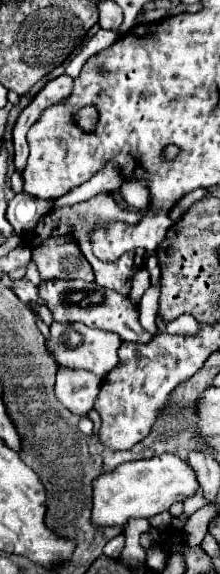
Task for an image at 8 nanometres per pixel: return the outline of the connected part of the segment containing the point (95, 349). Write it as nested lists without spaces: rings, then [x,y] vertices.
[[[53,322],[51,324],[51,340],[47,344],[47,348],[51,352],[51,358],[57,364],[63,364],[63,366],[69,366],[69,368],[89,370],[99,378],[103,378],[105,374],[109,374],[117,366],[119,346],[121,346],[119,334],[99,330],[99,328],[89,328],[85,324],[81,324],[81,332],[79,332],[79,328],[75,328],[69,322]]]

